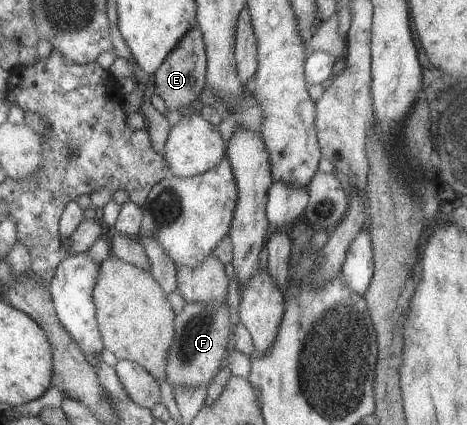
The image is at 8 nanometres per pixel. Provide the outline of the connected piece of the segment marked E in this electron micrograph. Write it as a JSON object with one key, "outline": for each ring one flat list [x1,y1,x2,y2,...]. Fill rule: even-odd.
{"outline":[[198,25,192,27,180,43,174,47,174,51,164,59,164,63,156,69,154,76,154,94,160,95,165,101,167,112,176,111,180,107,191,110,192,103,198,99,204,85,207,74,207,51,203,33]]}

